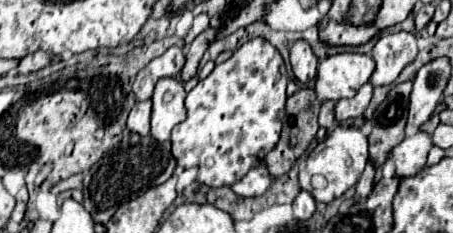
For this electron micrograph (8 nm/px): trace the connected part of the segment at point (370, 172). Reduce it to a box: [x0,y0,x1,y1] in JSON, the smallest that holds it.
[355,164,375,198]

